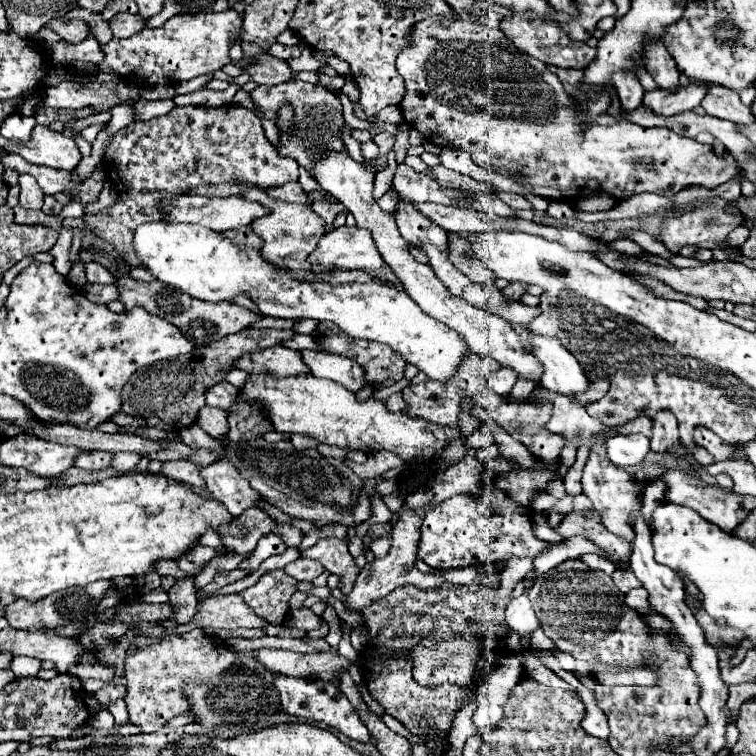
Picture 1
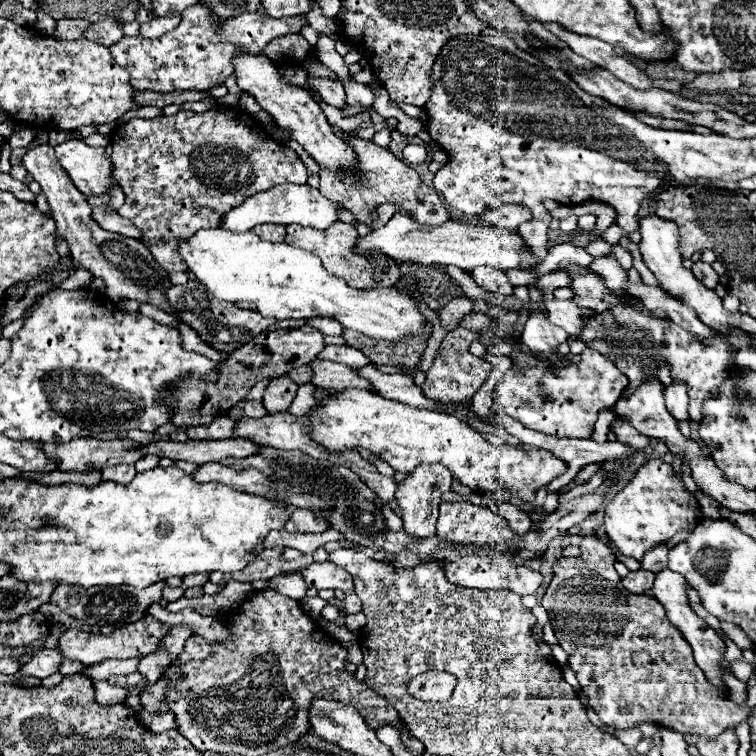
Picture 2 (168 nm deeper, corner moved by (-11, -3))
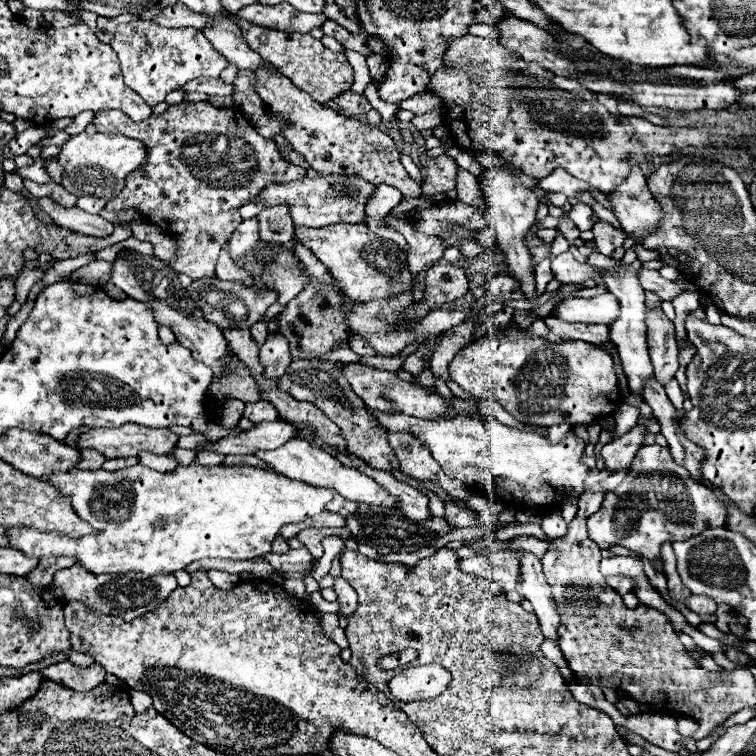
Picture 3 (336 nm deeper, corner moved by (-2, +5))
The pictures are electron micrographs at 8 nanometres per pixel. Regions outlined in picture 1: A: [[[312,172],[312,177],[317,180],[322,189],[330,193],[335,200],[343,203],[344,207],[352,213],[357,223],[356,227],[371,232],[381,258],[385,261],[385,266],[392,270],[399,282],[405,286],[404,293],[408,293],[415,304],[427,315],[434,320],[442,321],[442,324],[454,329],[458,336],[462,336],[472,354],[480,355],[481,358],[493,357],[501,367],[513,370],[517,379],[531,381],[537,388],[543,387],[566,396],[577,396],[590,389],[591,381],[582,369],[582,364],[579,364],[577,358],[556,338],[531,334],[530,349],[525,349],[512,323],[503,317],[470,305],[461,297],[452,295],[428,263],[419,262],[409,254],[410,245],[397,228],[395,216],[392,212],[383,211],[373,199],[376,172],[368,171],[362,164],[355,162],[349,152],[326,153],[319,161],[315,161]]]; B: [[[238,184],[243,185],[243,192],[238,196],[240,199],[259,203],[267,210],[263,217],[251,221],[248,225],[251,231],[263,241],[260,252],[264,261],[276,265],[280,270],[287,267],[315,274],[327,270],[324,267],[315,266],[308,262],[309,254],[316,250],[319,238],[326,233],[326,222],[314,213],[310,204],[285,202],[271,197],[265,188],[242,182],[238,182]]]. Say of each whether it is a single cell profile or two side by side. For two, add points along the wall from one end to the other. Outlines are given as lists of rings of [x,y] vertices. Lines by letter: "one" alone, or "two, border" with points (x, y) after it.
A: two, border (530, 349), (543, 370), (541, 377), (542, 386)
B: one

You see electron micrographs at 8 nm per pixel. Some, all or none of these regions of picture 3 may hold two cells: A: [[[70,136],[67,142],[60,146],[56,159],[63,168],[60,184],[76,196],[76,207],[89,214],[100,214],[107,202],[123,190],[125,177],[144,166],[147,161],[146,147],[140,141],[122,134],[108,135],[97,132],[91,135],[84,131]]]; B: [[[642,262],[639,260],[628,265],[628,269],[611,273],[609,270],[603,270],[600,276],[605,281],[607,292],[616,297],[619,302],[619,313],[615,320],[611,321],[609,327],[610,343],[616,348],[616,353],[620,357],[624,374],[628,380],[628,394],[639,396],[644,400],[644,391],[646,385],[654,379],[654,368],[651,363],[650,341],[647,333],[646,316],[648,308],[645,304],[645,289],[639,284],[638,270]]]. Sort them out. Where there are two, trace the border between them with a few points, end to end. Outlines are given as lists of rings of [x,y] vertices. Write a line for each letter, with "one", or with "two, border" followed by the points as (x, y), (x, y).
A: one
B: one

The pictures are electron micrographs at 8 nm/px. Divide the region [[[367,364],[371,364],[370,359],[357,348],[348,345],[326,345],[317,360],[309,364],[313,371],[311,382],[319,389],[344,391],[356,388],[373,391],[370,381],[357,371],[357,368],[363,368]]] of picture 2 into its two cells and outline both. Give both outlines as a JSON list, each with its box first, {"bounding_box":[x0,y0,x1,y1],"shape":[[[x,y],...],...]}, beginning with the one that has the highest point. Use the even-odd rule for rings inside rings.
[{"bounding_box":[318,345,371,369],"shape":[[[326,345],[324,350],[320,352],[318,358],[321,360],[328,360],[331,362],[344,364],[355,369],[363,368],[367,364],[371,364],[370,359],[362,354],[360,350],[357,348],[352,348],[348,345]]]},{"bounding_box":[309,358,373,391],"shape":[[[319,358],[312,361],[309,366],[313,371],[311,382],[316,388],[327,388],[337,391],[356,388],[358,390],[373,391],[370,381],[362,377],[357,369],[350,366]]]}]

